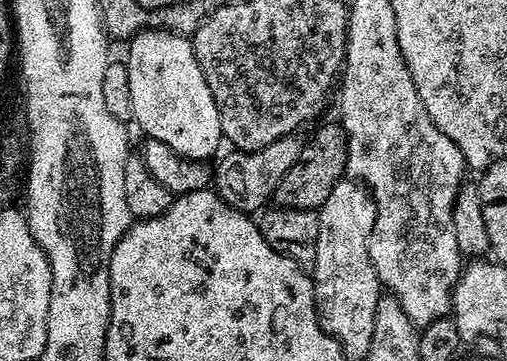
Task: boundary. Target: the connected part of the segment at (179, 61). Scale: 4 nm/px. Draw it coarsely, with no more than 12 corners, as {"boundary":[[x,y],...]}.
{"boundary":[[143,30],[124,63],[133,123],[209,159],[220,114],[176,32]]}

